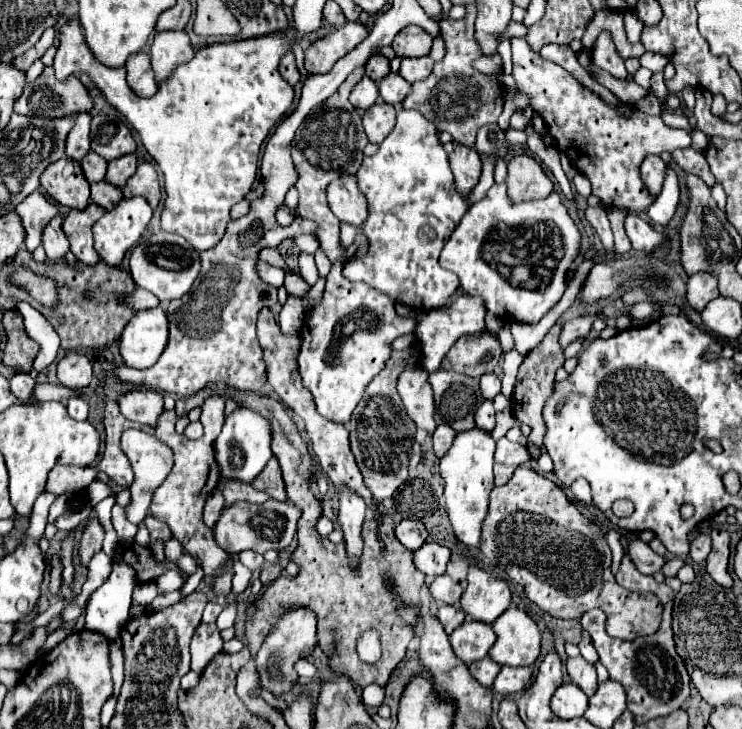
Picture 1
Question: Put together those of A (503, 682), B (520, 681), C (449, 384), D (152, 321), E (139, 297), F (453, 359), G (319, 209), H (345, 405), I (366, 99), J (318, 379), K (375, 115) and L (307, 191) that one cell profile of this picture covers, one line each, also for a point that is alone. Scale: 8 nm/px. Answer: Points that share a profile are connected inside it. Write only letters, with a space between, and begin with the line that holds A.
A B
C
D
E
F
G L
H J
I
K

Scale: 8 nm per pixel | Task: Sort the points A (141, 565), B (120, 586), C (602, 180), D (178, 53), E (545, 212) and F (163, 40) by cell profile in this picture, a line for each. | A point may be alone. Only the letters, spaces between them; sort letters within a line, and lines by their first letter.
A
B
C
D F
E

